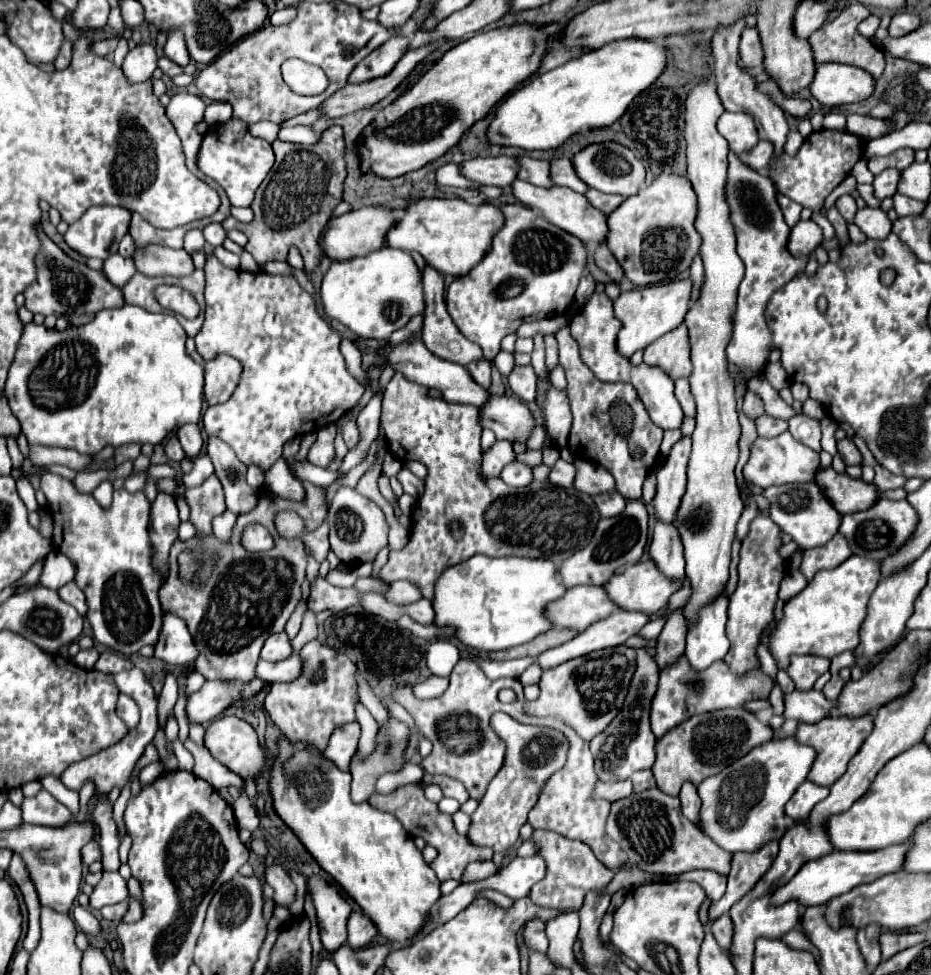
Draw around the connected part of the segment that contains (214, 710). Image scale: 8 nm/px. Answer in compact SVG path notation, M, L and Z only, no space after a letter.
M254 678L250 682L242 680L206 682L202 690L198 690L188 700L188 722L198 722L198 724L210 722L218 718L228 706L254 698L264 686L268 686L268 682L260 678Z

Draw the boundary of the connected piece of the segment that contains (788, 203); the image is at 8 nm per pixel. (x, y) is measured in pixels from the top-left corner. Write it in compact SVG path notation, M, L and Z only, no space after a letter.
M778 194L776 198L778 198L778 204L780 204L782 212L784 212L784 220L786 220L786 224L792 228L792 226L800 220L802 206L800 206L800 204L794 204L790 198L786 198L786 196L782 196L782 194Z

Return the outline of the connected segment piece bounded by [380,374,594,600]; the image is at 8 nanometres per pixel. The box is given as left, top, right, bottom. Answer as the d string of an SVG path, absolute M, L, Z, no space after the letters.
M394 374L386 386L382 400L382 428L386 432L388 450L402 462L418 460L428 468L426 474L426 492L418 500L412 512L412 530L410 542L390 554L388 564L380 570L380 578L386 584L396 580L410 580L422 588L424 598L434 600L434 584L440 574L460 564L474 554L486 556L546 556L556 564L570 558L574 552L586 548L594 534L594 500L592 496L578 492L576 488L558 488L548 480L534 480L526 488L512 488L500 478L486 480L480 474L480 434L482 426L478 424L478 408L472 404L450 404L446 400L432 400L426 396L428 390L410 384L402 374Z

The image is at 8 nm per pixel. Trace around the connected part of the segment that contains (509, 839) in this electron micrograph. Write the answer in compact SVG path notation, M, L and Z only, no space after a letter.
M496 712L490 724L506 742L506 760L502 770L490 782L488 792L480 800L476 812L472 814L472 824L466 838L474 846L488 846L494 852L506 852L516 844L518 832L526 824L528 812L534 806L534 800L538 798L538 792L546 782L546 776L552 776L552 772L564 766L568 744L560 732L518 724L514 718L502 712Z

